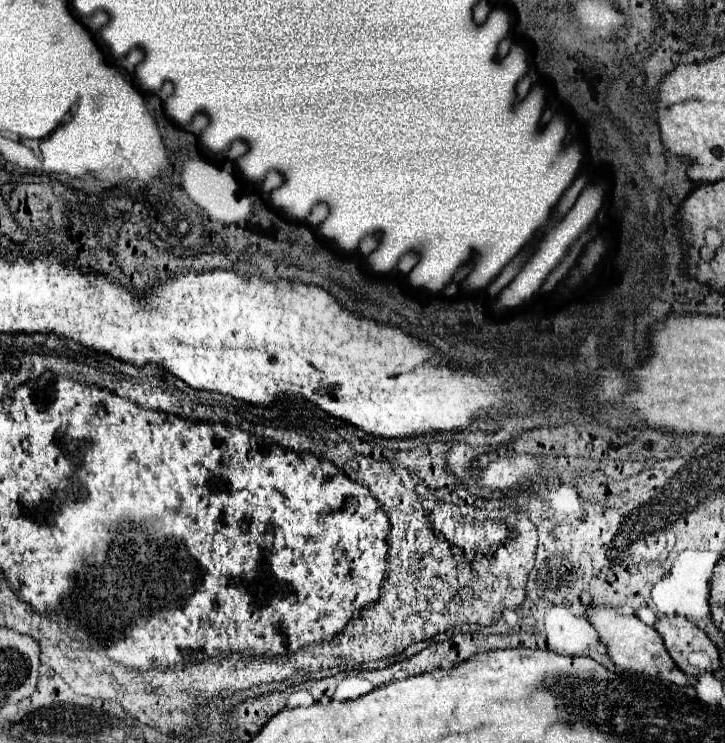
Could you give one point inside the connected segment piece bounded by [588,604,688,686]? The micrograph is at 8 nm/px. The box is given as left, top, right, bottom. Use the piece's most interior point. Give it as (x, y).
(633, 646)

